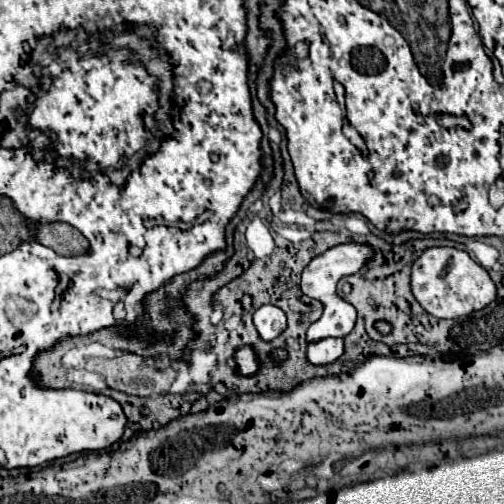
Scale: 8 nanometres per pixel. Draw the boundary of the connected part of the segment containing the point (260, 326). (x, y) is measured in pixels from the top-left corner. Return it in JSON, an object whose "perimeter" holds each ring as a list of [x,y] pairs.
{"perimeter":[[[263,305],[255,311],[255,327],[265,341],[273,341],[287,329],[287,315],[275,305]]]}

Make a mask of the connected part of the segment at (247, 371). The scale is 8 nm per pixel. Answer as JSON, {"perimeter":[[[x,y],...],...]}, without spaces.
{"perimeter":[[[249,345],[241,347],[241,349],[235,353],[233,361],[235,361],[235,365],[237,365],[237,369],[239,369],[241,375],[253,375],[253,373],[257,371],[257,365],[259,365],[259,359],[257,359],[255,351],[253,351]]]}

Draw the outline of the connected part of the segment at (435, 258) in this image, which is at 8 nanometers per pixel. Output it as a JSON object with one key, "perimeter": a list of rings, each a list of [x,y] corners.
{"perimeter":[[[431,247],[413,261],[411,293],[429,315],[439,319],[469,315],[471,311],[487,307],[497,297],[495,283],[491,281],[487,269],[473,261],[467,251],[455,247]]]}

